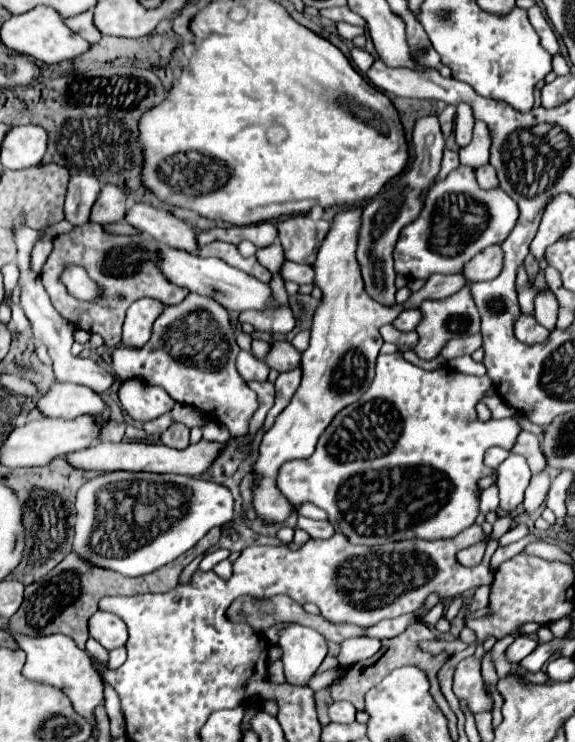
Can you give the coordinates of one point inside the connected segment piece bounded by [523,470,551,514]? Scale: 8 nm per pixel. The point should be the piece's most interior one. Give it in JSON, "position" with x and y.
{"position":[540,483]}

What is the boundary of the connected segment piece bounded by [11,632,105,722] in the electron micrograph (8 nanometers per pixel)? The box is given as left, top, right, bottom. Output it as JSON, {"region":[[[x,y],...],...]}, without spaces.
{"region":[[[11,632],[11,636],[17,640],[19,648],[27,652],[27,662],[23,666],[25,678],[35,682],[45,682],[63,690],[65,696],[73,702],[75,712],[81,714],[83,718],[87,716],[87,720],[93,722],[95,720],[93,710],[99,704],[103,704],[105,698],[103,698],[103,682],[97,670],[93,668],[93,662],[87,656],[87,652],[77,648],[77,644],[65,634],[49,634],[49,636],[33,638],[33,636],[21,636],[19,632]]]}

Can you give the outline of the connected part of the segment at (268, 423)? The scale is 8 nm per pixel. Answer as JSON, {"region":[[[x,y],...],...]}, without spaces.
{"region":[[[295,368],[295,370],[289,370],[289,372],[283,372],[279,374],[279,378],[275,380],[275,392],[277,392],[277,398],[275,398],[275,406],[269,410],[267,418],[265,418],[265,424],[263,428],[269,430],[275,422],[275,418],[283,412],[283,408],[291,402],[295,390],[299,388],[299,382],[301,382],[301,368]]]}

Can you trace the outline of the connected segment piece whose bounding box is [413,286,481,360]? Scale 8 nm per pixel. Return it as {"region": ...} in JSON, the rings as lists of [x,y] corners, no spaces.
{"region":[[[469,286],[461,288],[461,292],[445,298],[445,300],[423,302],[421,312],[423,312],[423,320],[417,326],[419,344],[413,348],[413,352],[421,360],[433,360],[441,352],[441,348],[445,346],[445,342],[449,338],[457,338],[457,336],[463,336],[463,334],[477,334],[481,330],[481,316],[477,312],[477,306],[473,304],[473,298],[469,294]]]}

